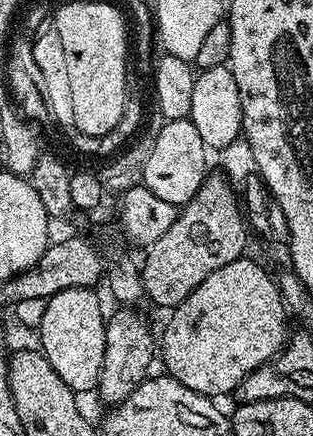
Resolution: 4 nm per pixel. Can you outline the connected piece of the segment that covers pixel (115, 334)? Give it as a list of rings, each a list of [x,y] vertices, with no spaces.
[[[119,308],[115,315],[107,318],[107,327],[105,328],[105,360],[101,360],[101,376],[97,387],[97,395],[103,402],[107,402],[108,407],[115,406],[133,392],[152,373],[151,361],[157,358],[157,338],[151,335],[151,326],[138,314],[135,308]]]

